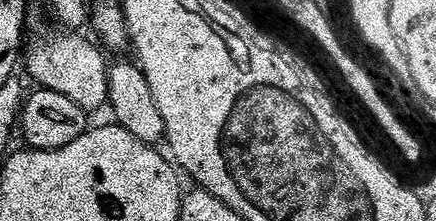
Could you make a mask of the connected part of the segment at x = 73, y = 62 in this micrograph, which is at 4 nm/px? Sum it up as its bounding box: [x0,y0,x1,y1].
[24,20,110,111]

